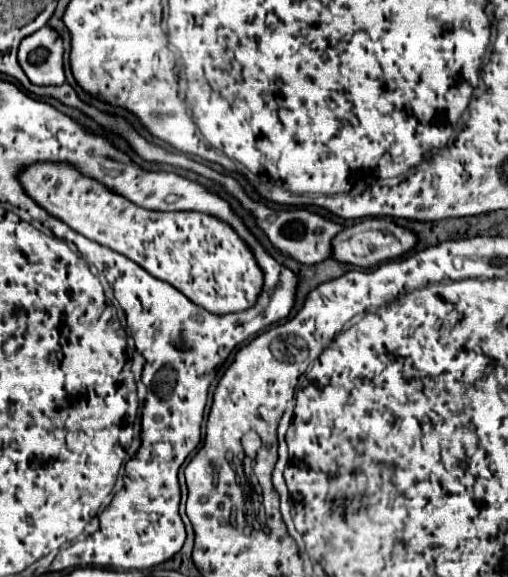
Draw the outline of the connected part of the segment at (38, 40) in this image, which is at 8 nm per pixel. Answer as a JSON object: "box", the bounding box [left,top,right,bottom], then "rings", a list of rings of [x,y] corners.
{"box":[17,27,63,85],"rings":[[[51,27],[25,37],[19,45],[17,61],[33,85],[63,85],[63,43]]]}

